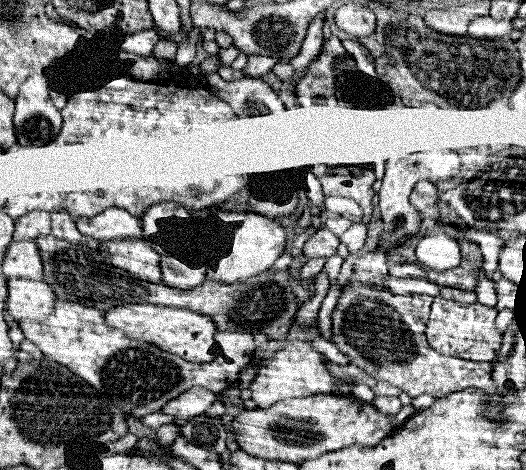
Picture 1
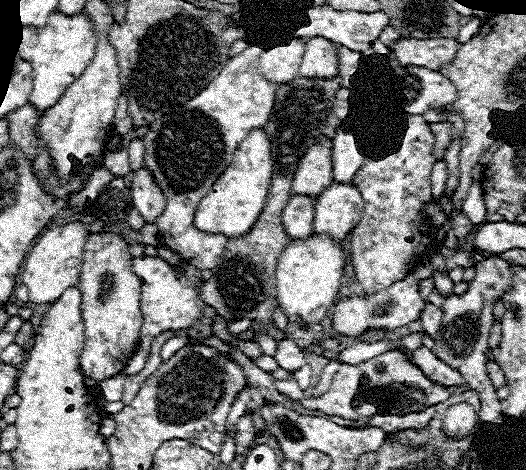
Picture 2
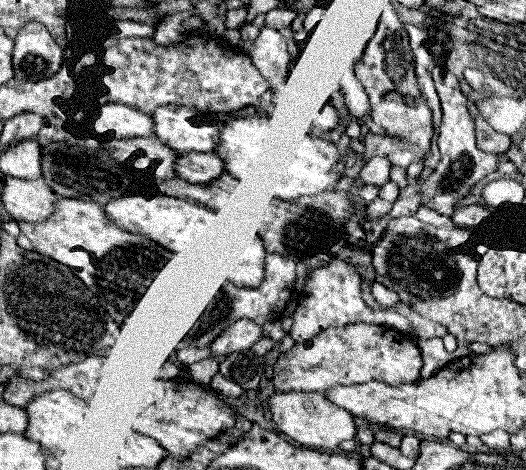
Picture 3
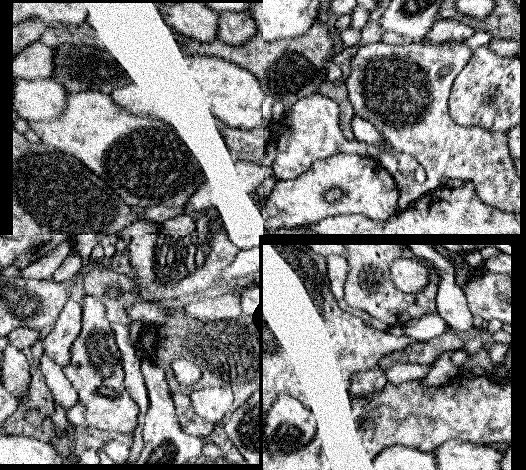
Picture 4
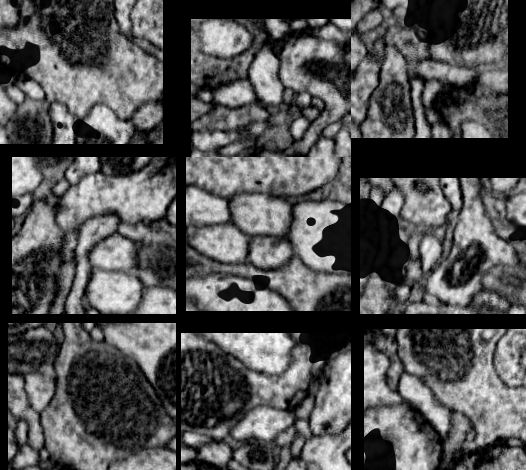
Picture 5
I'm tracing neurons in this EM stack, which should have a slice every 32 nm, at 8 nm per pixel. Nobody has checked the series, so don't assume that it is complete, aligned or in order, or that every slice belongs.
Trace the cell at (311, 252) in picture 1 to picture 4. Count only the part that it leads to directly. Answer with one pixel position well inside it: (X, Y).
(345, 0)

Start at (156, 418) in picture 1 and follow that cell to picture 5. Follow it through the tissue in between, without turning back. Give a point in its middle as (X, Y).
(192, 440)

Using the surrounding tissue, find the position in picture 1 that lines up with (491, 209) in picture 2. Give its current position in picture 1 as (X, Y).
(141, 23)

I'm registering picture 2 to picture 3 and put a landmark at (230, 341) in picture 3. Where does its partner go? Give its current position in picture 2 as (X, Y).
(144, 191)

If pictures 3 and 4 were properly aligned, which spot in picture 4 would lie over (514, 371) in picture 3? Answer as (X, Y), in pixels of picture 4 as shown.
(481, 202)

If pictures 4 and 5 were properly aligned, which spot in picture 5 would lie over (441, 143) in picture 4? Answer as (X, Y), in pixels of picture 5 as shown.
(492, 401)

